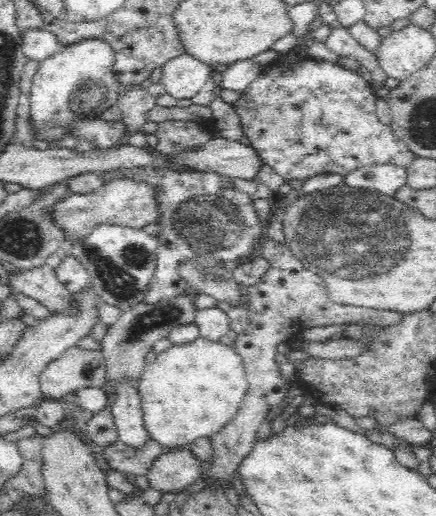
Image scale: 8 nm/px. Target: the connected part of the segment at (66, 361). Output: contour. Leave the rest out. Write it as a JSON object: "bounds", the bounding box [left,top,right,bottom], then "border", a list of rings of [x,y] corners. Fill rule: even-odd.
{"bounds":[40,346,107,400],"border":[[[77,346],[66,350],[57,360],[54,360],[42,374],[40,374],[40,389],[42,397],[61,400],[75,390],[84,387],[101,389],[105,382],[107,361],[102,350],[82,350]]]}

